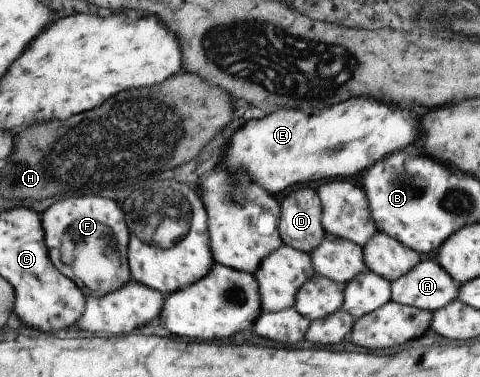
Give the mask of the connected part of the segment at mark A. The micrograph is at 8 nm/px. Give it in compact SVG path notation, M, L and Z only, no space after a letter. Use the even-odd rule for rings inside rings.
M421 260L408 274L391 282L392 300L401 305L437 311L458 299L459 285L437 263Z

